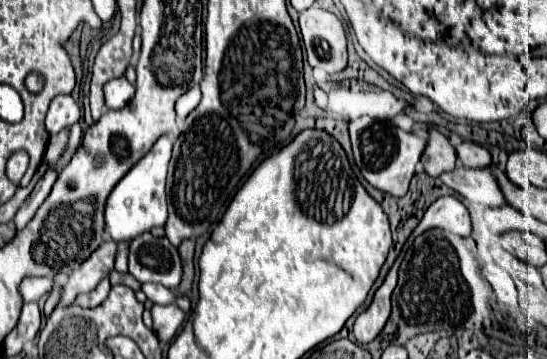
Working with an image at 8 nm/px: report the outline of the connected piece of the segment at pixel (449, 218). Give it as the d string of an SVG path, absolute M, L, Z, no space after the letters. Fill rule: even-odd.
M443 196L437 198L425 212L419 226L413 230L413 236L419 236L421 232L429 228L445 228L451 232L457 232L459 236L471 234L471 220L465 204L455 196Z

